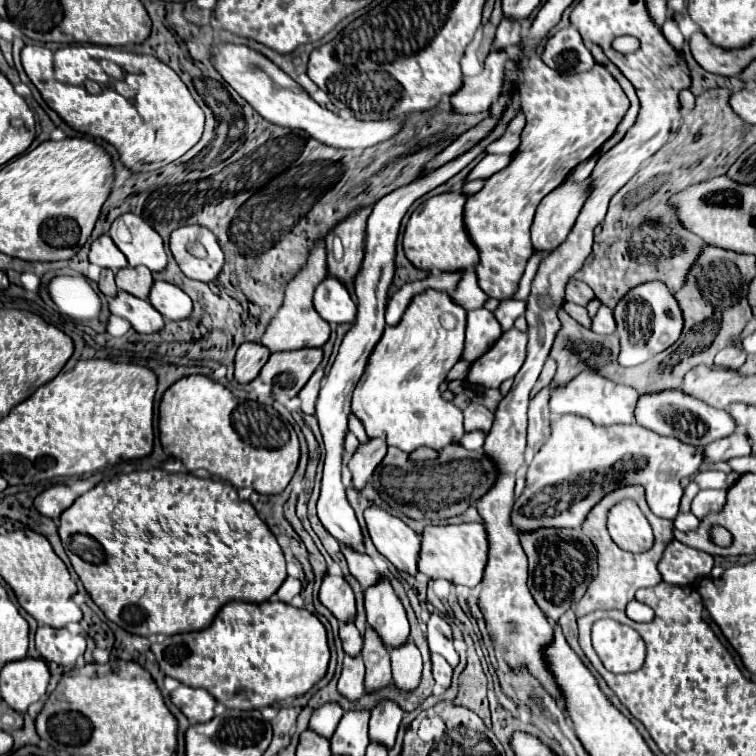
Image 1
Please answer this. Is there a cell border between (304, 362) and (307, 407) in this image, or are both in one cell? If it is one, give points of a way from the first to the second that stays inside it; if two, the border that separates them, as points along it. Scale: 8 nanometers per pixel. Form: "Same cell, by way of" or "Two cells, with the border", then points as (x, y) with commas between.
Two cells, with the border (298, 396), (298, 393), (306, 386), (306, 383), (309, 383), (314, 371), (320, 366)

